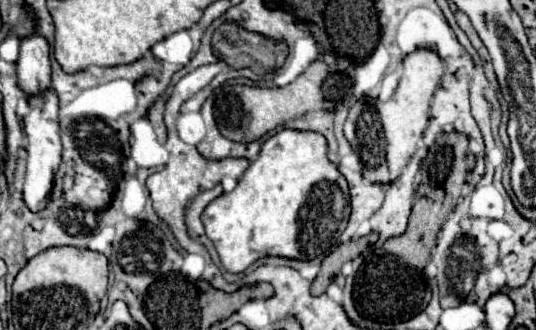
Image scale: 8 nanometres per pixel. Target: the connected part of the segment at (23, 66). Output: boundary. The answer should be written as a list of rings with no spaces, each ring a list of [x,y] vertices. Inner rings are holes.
[[[42,34],[24,36],[20,40],[20,58],[16,62],[18,84],[26,94],[50,88],[50,52]]]

